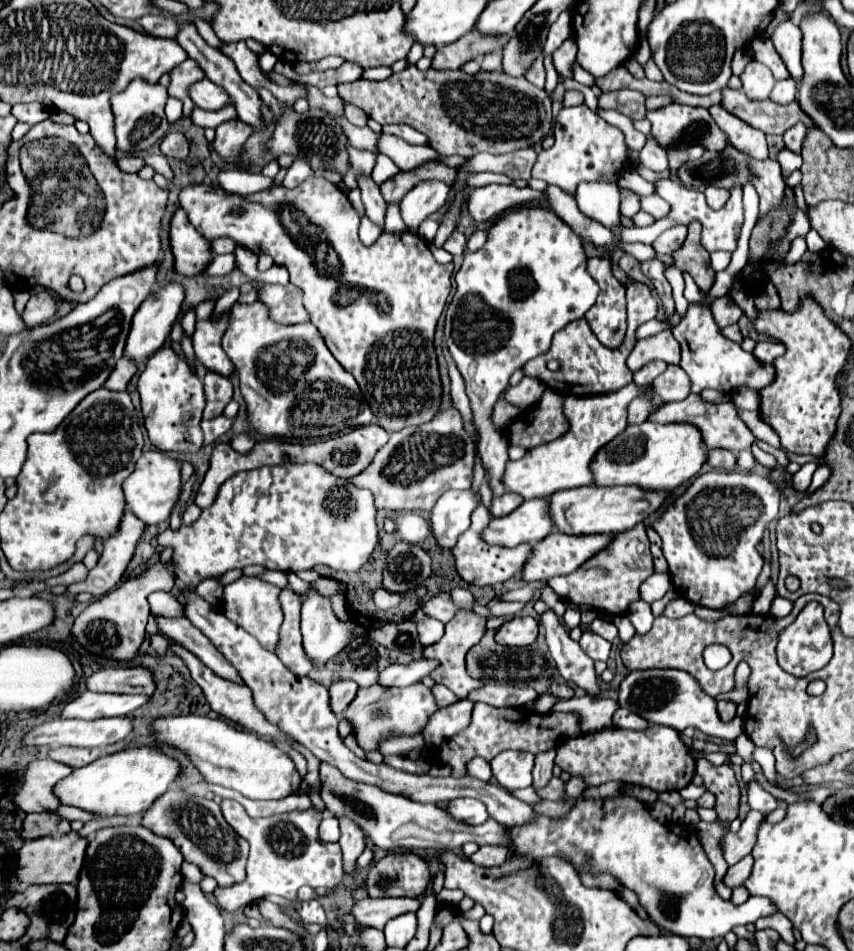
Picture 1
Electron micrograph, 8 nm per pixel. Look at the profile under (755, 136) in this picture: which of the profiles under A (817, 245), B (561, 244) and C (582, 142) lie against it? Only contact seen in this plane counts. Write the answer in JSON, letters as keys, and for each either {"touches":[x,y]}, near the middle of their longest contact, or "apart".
{"A":"apart","B":"apart","C":"apart"}

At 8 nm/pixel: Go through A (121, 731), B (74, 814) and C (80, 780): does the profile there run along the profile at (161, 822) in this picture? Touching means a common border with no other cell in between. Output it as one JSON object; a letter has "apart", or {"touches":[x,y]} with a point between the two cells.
{"A":"apart","B":"apart","C":{"touches":[155,800]}}

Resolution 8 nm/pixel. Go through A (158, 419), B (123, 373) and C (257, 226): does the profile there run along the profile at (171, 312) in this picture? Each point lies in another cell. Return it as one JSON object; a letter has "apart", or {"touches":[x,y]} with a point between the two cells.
{"A":{"touches":[152,354]},"B":{"touches":[131,359]},"C":"apart"}

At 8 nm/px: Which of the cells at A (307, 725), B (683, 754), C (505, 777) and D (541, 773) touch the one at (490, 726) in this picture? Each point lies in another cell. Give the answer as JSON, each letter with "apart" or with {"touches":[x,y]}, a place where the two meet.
{"A":{"touches":[458,776]},"B":{"touches":[568,737]},"C":{"touches":[513,749]},"D":{"touches":[545,750]}}

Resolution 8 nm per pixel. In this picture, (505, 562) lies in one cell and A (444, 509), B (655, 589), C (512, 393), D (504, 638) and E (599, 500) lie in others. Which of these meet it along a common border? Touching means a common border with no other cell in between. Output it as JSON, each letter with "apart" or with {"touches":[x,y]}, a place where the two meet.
{"A":{"touches":[469,525]},"B":"apart","C":"apart","D":"apart","E":"apart"}

